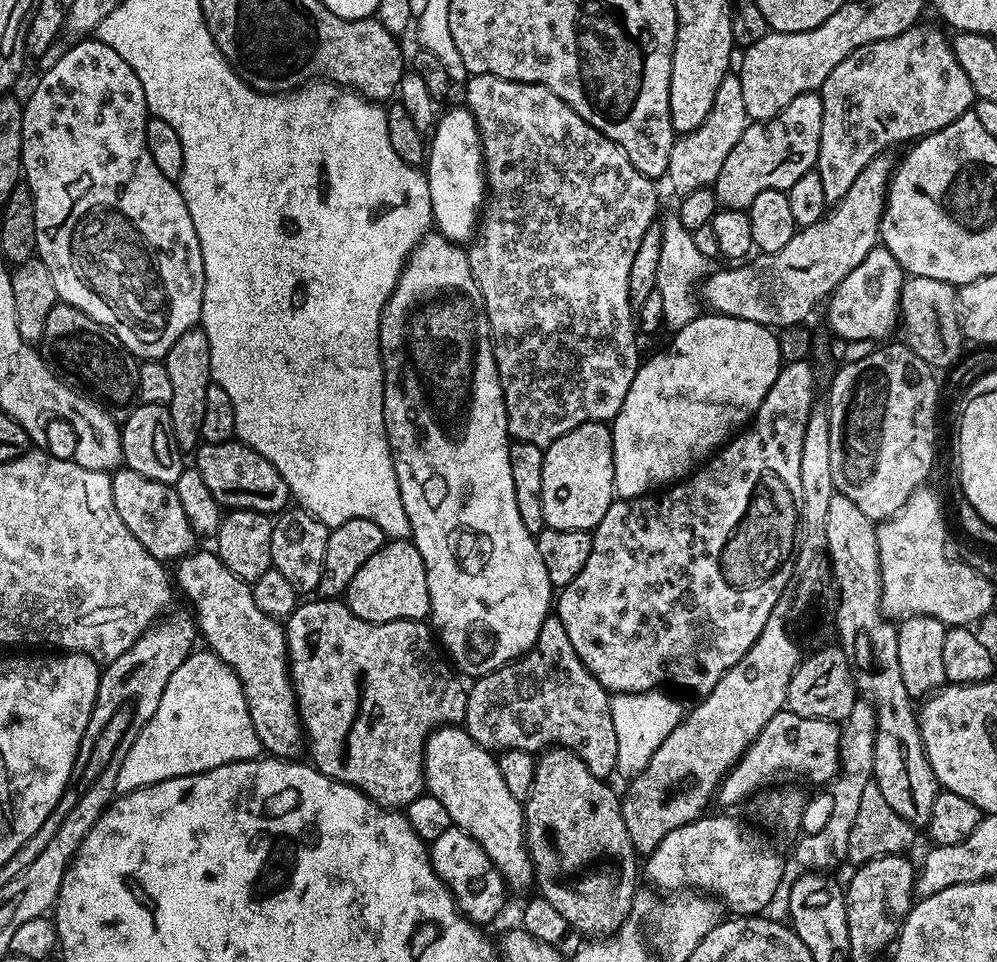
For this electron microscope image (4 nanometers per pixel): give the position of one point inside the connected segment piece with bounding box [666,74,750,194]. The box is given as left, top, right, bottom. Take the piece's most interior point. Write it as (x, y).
(695, 158)

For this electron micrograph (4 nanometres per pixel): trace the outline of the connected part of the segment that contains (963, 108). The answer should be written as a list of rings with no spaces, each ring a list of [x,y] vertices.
[[[921,22],[894,38],[862,46],[838,62],[830,70],[830,78],[818,89],[822,98],[822,138],[814,171],[822,178],[822,190],[826,190],[829,205],[846,198],[846,190],[850,190],[854,178],[866,170],[878,153],[889,151],[891,144],[907,145],[931,132],[940,132],[973,107],[976,91],[970,86],[970,78],[966,78],[966,70],[958,66],[951,39],[944,37],[945,29],[940,28]]]

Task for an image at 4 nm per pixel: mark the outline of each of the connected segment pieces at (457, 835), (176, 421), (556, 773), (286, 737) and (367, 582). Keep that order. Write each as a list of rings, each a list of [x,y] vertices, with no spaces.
[[[449,830],[441,834],[434,842],[434,863],[438,878],[452,892],[452,896],[460,906],[460,913],[468,919],[471,924],[485,926],[504,908],[504,892],[506,885],[502,874],[495,868],[494,862],[478,846],[470,834],[459,830]]]
[[[203,327],[191,328],[174,346],[170,346],[168,355],[162,362],[166,366],[166,374],[170,374],[170,402],[167,404],[170,422],[174,426],[174,438],[181,452],[195,453],[201,443],[200,431],[202,418],[206,411],[206,390],[213,383],[210,370],[210,342],[206,338]]]
[[[549,748],[539,753],[534,778],[532,779],[532,788],[528,791],[527,800],[523,801],[524,841],[528,844],[528,853],[532,859],[535,887],[538,889],[539,895],[544,896],[546,902],[552,903],[557,908],[558,914],[562,914],[562,918],[566,918],[566,922],[570,922],[570,926],[576,928],[581,937],[584,938],[607,938],[612,933],[617,932],[622,926],[622,922],[626,922],[626,918],[632,909],[632,899],[638,891],[638,885],[636,885],[636,872],[638,876],[638,860],[636,864],[636,859],[638,859],[638,853],[630,842],[630,834],[626,834],[626,822],[622,818],[622,810],[620,809],[621,797],[618,792],[616,796],[615,790],[608,783],[607,779],[590,774],[586,762],[582,762],[582,758],[578,758],[578,754],[574,754],[568,748]]]
[[[193,550],[175,561],[174,584],[192,603],[191,611],[203,643],[205,640],[211,652],[222,658],[238,678],[261,749],[282,760],[303,757],[306,733],[296,705],[296,691],[292,689],[285,625],[260,609],[258,602],[254,602],[249,581],[235,576],[215,551],[200,551]]]
[[[411,539],[388,540],[369,558],[354,574],[346,593],[348,609],[358,618],[369,620],[375,624],[394,622],[395,620],[429,619],[430,586],[426,586],[426,566],[422,562],[422,554],[418,554]]]

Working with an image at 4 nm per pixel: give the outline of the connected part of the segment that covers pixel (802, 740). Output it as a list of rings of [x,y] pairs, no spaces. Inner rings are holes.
[[[787,710],[774,714],[770,722],[758,734],[758,738],[748,749],[740,755],[740,760],[720,782],[718,789],[718,804],[720,800],[721,809],[732,810],[735,804],[751,801],[757,792],[781,785],[789,776],[789,781],[804,782],[800,780],[809,780],[812,784],[827,785],[835,776],[838,775],[840,768],[840,724],[834,720],[815,720],[814,718],[802,718],[798,714]]]

